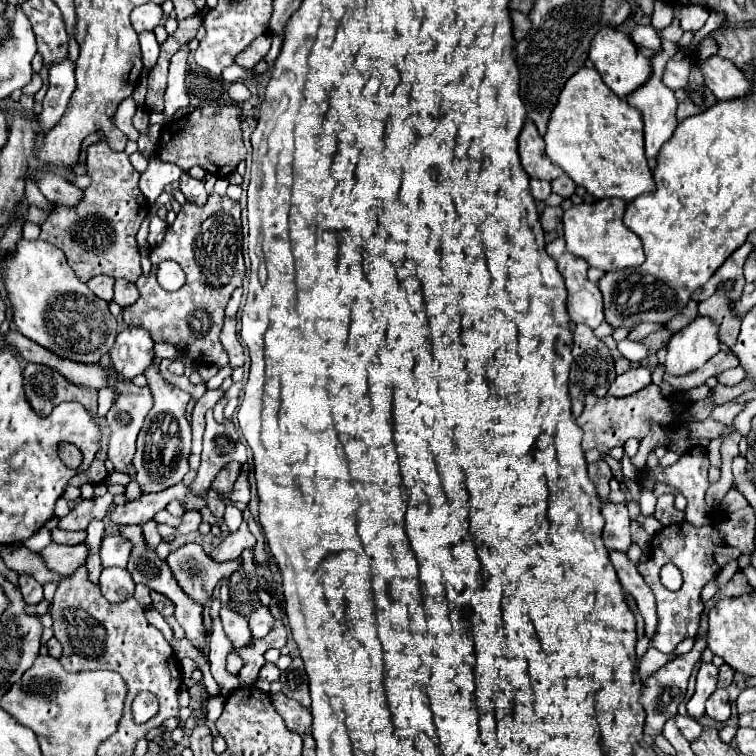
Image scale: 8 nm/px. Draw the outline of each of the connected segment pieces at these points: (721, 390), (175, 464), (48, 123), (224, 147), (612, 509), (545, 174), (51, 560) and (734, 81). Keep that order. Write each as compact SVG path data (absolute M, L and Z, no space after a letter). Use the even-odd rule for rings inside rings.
M744 379L739 384L734 386L726 386L718 383L713 388L714 405L718 406L727 403L740 396L742 393L752 390L753 388L754 383L748 379Z
M154 365L146 371L146 379L154 395L154 407L146 415L144 427L138 433L138 449L132 459L132 465L136 469L134 479L138 481L142 493L158 493L172 485L178 485L190 469L188 457L190 457L192 437L190 437L190 425L186 421L186 405L190 401L190 395L166 383Z
M70 59L52 63L48 73L50 73L50 87L44 97L44 111L40 113L40 127L44 133L60 121L76 87L74 63Z
M224 105L222 109L198 107L194 113L188 113L164 125L156 153L162 161L174 163L184 171L188 171L194 165L200 165L214 177L226 177L236 169L238 161L246 157L240 123L242 109L238 105Z
M602 503L602 515L606 519L602 539L606 549L626 551L632 543L630 539L630 517L628 509L622 503Z
M526 121L522 127L522 133L518 137L518 155L524 171L532 179L546 179L552 181L562 175L562 169L554 165L546 151L544 151L544 139L540 137L536 125L532 121Z
M50 543L40 555L42 555L48 569L56 571L58 575L72 575L76 571L76 567L86 563L90 551L84 543L80 543L80 545Z
M720 55L706 57L704 61L698 61L698 67L702 69L706 87L720 99L732 99L732 97L744 97L748 95L748 89L752 89L752 83L742 75L742 71L728 59L722 59Z

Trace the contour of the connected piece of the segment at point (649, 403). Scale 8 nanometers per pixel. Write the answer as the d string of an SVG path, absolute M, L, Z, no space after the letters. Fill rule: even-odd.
M648 385L648 389L640 389L640 393L634 393L632 397L586 395L584 411L576 417L576 423L584 431L582 449L598 449L600 453L608 453L612 447L622 447L630 437L640 441L648 433L648 421L656 421L662 427L676 427L680 425L682 411L684 407L674 399L662 397L656 385Z

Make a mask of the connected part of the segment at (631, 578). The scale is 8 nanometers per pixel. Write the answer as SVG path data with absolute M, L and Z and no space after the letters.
M610 551L610 561L618 573L618 581L622 585L622 589L626 593L630 593L636 603L638 603L638 609L646 621L646 635L652 639L656 633L656 605L654 605L654 597L652 597L652 591L648 589L648 585L644 583L644 579L640 577L636 565L632 565L632 561L628 561L626 553L616 553L616 551Z

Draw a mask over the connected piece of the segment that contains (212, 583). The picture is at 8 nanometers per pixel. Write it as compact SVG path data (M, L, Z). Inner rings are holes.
M186 543L168 555L168 567L180 589L206 607L220 579L234 573L232 563L214 563L198 543Z

